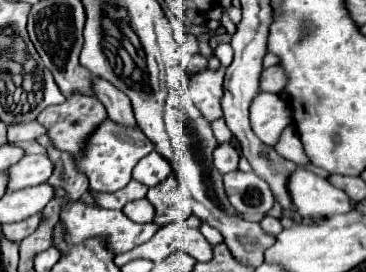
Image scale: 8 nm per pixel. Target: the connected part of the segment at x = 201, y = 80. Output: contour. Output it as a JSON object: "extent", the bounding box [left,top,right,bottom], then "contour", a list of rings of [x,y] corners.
{"extent":[188,67,224,121],"contour":[[[224,67],[218,71],[202,71],[194,75],[188,83],[194,105],[202,111],[208,121],[216,121],[222,117],[222,83],[224,83]]]}

